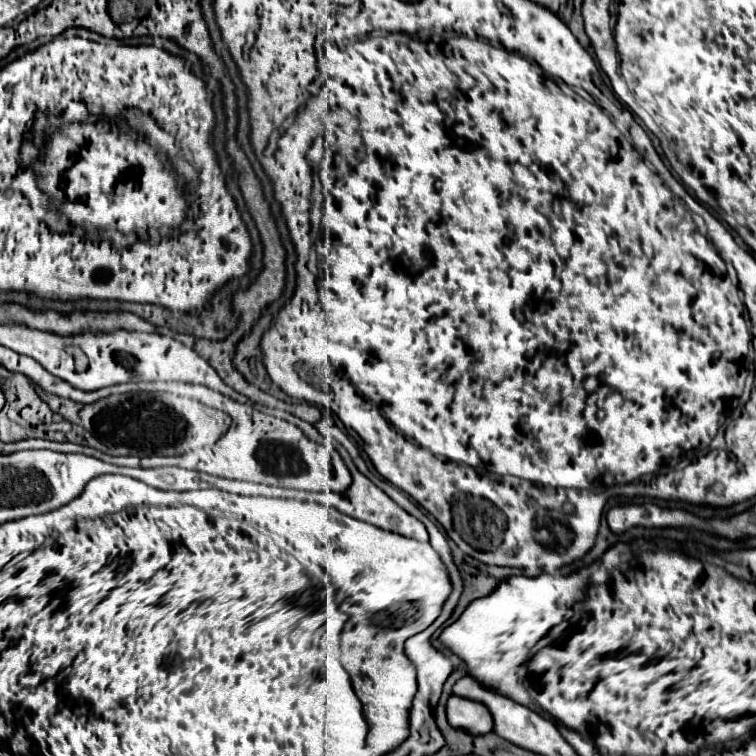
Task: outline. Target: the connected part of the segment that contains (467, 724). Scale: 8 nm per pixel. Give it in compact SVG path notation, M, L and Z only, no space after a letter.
M452 695L446 705L448 723L454 729L468 731L472 735L486 735L492 731L492 715L486 705Z

